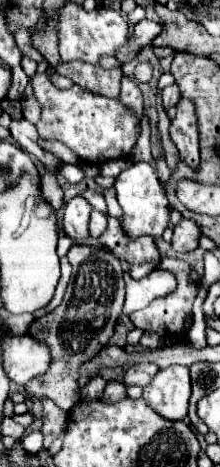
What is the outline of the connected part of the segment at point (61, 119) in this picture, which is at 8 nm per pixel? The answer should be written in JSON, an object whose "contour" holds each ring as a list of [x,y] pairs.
{"contour":[[[36,73],[30,79],[34,99],[40,103],[40,121],[36,123],[38,137],[46,141],[62,141],[86,163],[104,163],[108,159],[128,157],[140,135],[138,119],[120,103],[102,95],[90,95],[78,85],[72,89],[58,89],[52,85],[48,73]]]}

